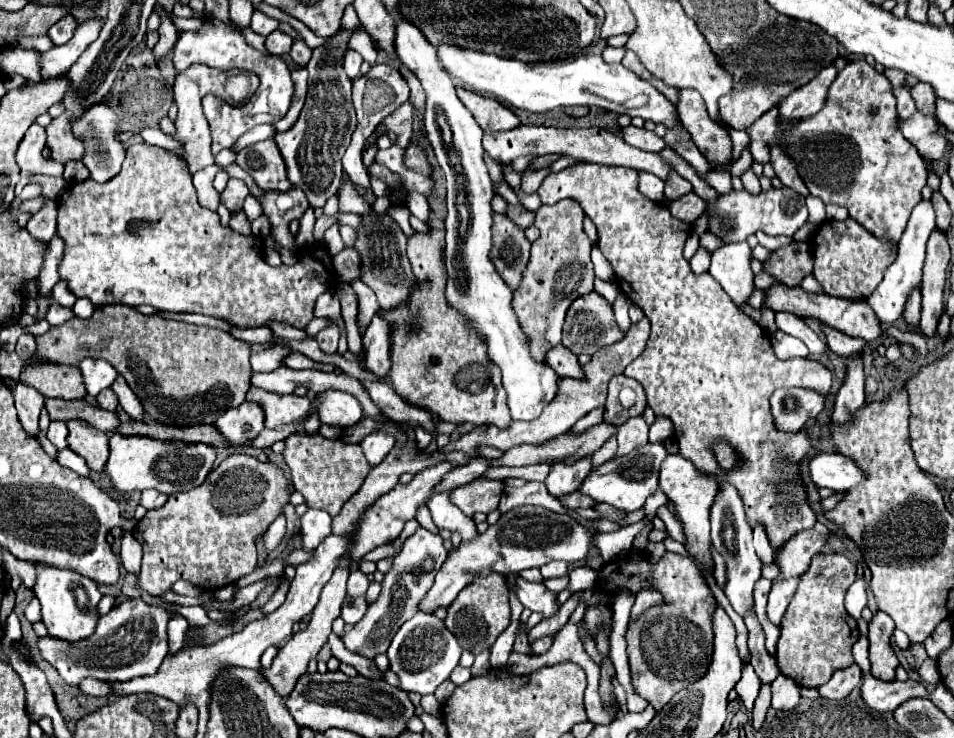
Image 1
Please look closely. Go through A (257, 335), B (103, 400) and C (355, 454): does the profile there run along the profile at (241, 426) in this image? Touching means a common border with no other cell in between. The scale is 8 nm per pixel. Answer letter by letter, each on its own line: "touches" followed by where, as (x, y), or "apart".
A: apart
B: apart
C: apart

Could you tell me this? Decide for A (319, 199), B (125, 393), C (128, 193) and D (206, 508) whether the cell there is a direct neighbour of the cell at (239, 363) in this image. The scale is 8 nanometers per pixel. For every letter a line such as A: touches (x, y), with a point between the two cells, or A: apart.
A: apart
B: touches (135, 394)
C: touches (117, 303)
D: apart

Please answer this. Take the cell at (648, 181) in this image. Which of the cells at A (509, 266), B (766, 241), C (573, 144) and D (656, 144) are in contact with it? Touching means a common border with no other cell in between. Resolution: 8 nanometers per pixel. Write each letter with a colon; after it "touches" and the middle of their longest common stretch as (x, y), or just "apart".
A: apart
B: apart
C: touches (653, 174)
D: apart

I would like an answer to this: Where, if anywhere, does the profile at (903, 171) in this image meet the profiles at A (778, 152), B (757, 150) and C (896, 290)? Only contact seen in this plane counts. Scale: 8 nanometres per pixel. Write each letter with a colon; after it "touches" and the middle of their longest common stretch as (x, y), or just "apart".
A: touches (794, 163)
B: touches (761, 140)
C: touches (908, 220)

